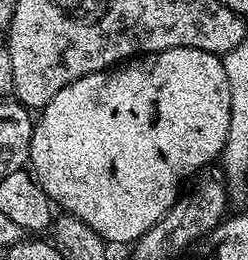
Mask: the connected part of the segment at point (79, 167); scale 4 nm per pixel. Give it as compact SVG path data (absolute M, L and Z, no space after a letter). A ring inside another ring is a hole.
M168 48L60 88L37 115L28 166L59 211L83 221L106 244L133 244L172 208L182 181L221 155L229 123L230 89L223 59L196 48Z

